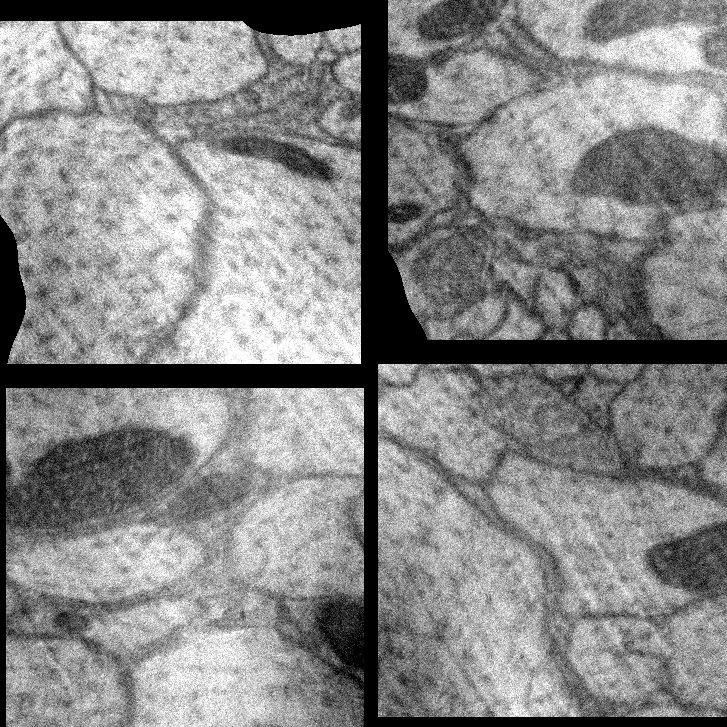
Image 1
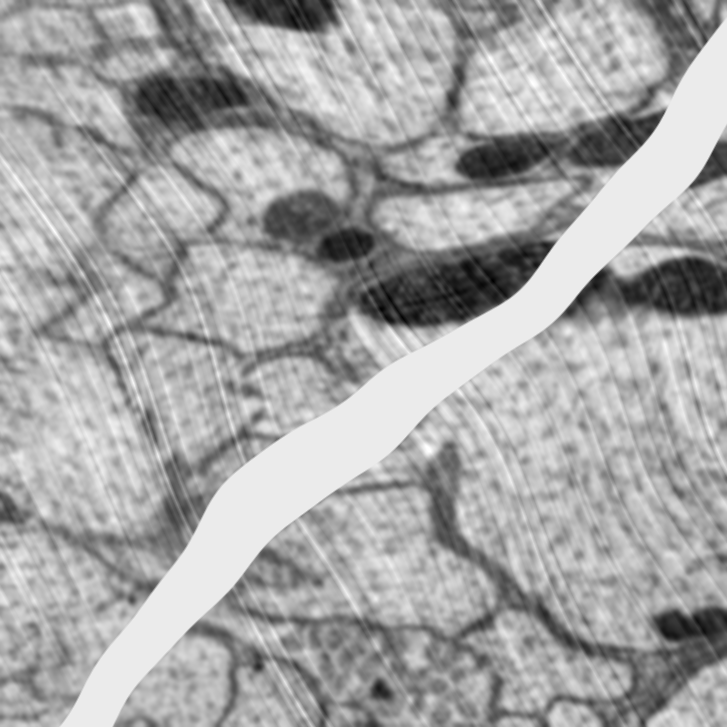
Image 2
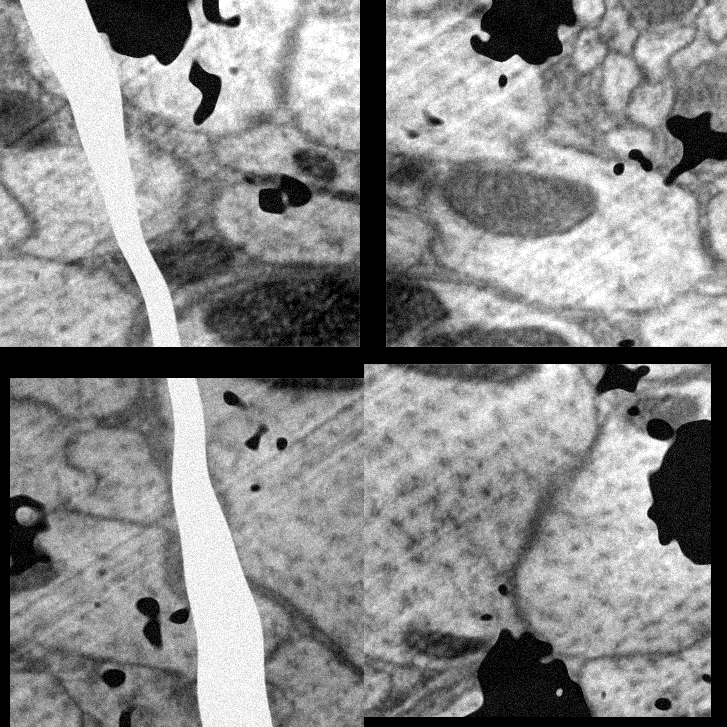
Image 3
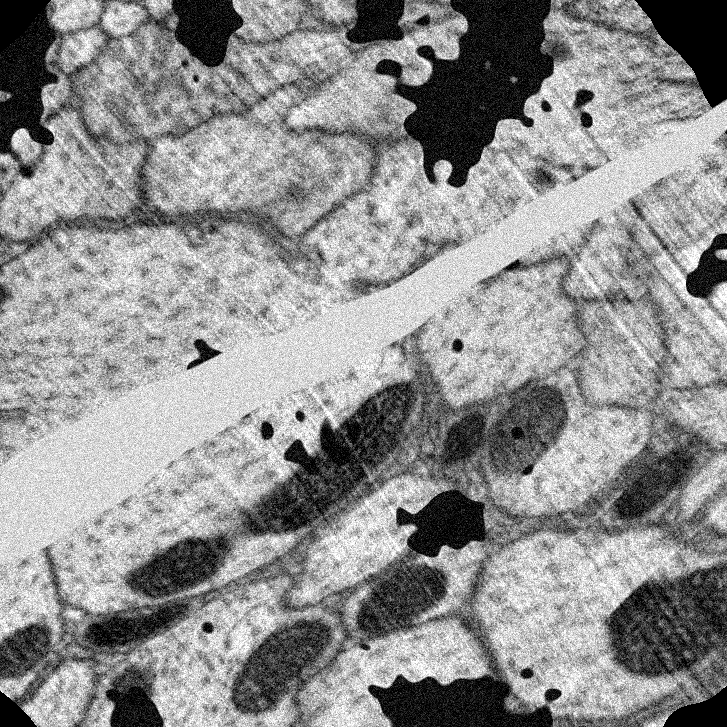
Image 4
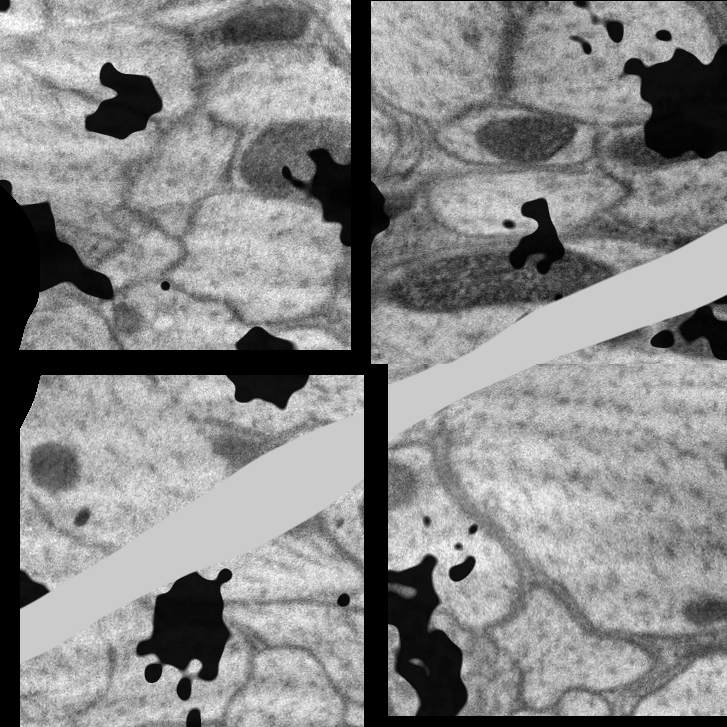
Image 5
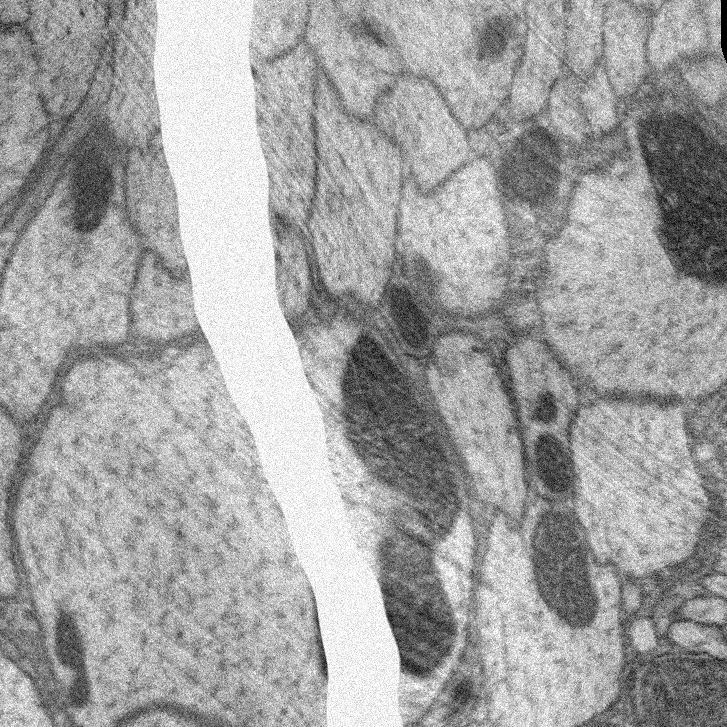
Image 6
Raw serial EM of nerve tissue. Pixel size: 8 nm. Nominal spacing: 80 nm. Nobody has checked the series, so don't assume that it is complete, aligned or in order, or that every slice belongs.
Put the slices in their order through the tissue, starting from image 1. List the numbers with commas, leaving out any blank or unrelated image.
1, 3, 6, 2, 4, 5

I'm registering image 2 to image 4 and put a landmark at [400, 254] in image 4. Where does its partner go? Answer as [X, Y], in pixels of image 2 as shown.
[298, 368]

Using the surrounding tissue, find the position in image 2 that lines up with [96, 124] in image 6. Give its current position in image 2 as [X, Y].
[123, 537]

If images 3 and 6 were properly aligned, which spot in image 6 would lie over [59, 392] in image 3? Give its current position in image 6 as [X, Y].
[322, 180]

